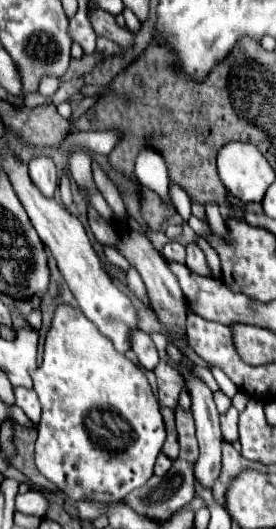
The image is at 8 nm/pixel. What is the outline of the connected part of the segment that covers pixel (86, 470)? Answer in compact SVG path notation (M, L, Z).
M68 303L56 307L44 341L44 361L38 371L34 371L32 379L42 405L34 463L62 493L74 501L92 499L100 503L120 503L128 493L142 487L154 475L152 469L156 457L166 441L160 405L138 365L114 351L110 339L106 339L98 327L82 315L82 311Z

